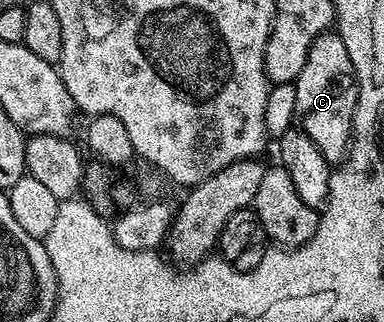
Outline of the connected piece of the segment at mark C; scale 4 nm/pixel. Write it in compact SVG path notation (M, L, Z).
M336 32L320 35L308 52L308 60L304 68L300 68L300 76L294 82L296 92L297 129L307 134L309 140L316 144L326 163L338 164L346 157L350 148L350 139L354 132L354 113L358 103L358 84L354 76L352 56L348 56L348 48L344 48L344 40Z

